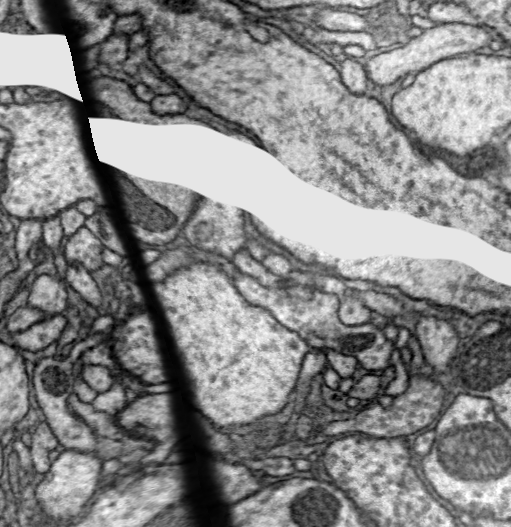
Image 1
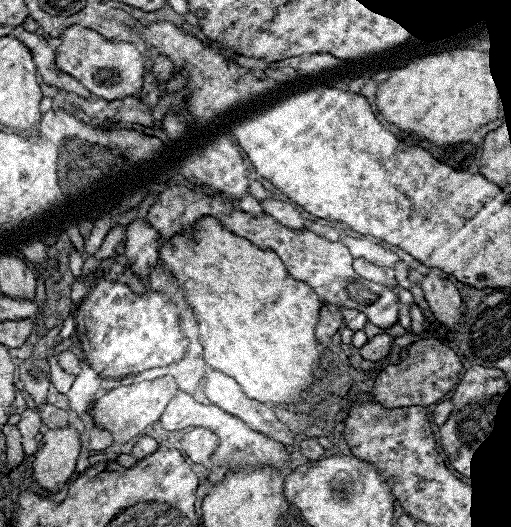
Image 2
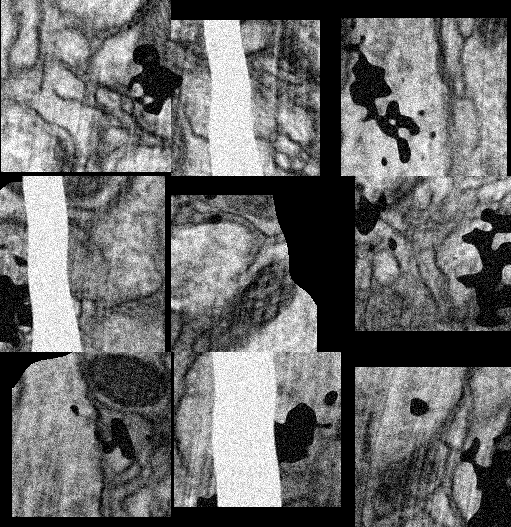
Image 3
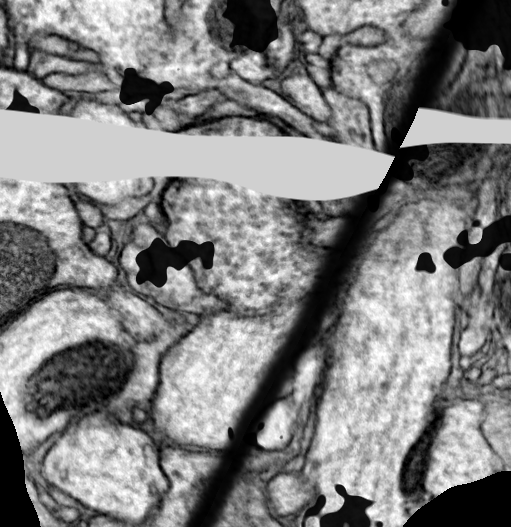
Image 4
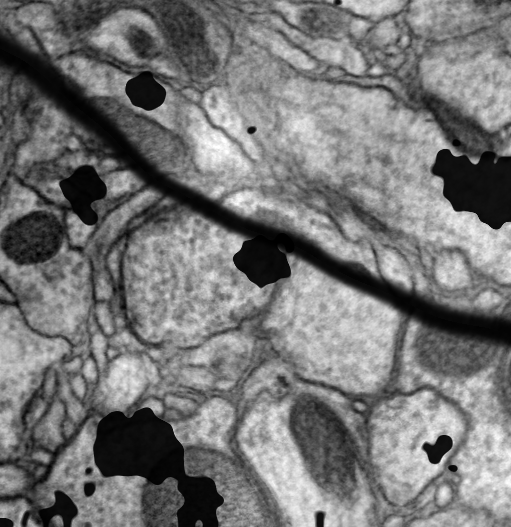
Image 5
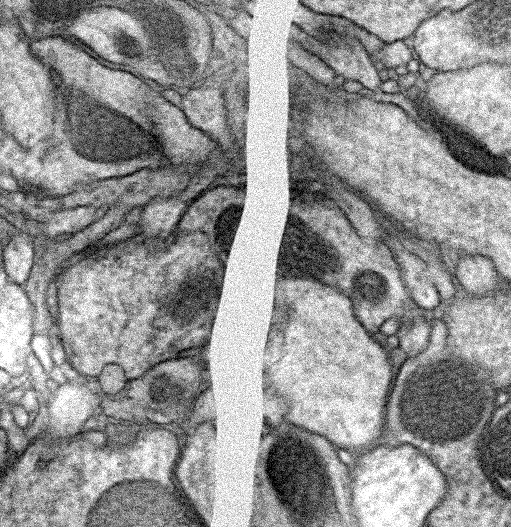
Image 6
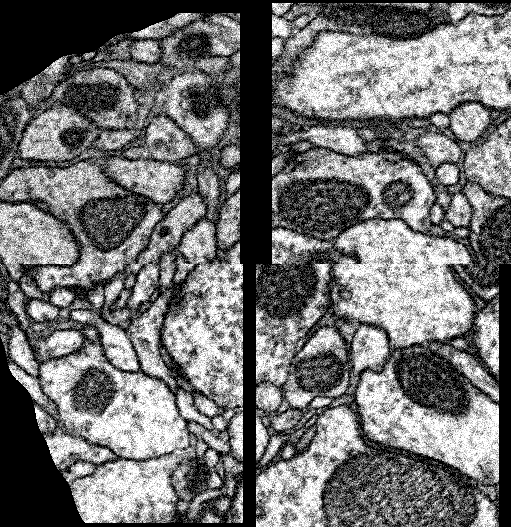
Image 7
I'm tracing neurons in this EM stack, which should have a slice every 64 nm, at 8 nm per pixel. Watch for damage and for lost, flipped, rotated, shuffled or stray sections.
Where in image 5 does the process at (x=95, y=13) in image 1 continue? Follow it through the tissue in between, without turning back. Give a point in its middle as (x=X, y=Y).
(x=129, y=35)

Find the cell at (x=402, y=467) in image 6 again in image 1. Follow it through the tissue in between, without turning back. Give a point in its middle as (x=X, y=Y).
(x=307, y=518)

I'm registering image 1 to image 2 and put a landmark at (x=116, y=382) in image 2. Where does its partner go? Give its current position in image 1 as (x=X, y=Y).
(x=156, y=390)

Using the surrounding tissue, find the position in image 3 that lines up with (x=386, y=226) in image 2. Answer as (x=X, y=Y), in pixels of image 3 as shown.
(x=423, y=27)

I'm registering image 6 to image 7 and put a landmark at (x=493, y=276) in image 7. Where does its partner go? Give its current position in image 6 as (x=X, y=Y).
(x=416, y=425)

